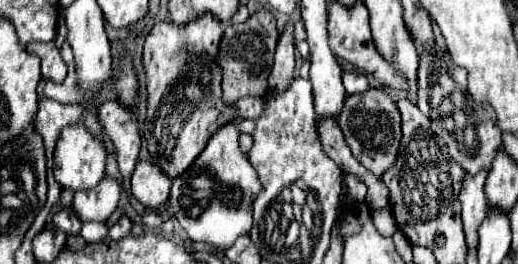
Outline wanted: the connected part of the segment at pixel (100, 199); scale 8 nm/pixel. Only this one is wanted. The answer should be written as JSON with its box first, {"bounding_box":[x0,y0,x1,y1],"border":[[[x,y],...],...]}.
{"bounding_box":[72,177,120,223],"border":[[[104,177],[94,189],[88,191],[76,191],[72,201],[72,211],[80,215],[82,223],[88,221],[106,221],[118,207],[120,199],[120,183],[112,177]]]}

